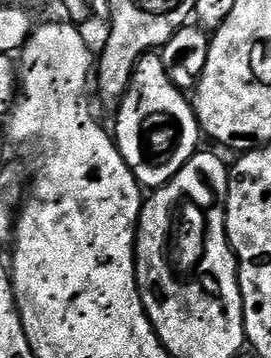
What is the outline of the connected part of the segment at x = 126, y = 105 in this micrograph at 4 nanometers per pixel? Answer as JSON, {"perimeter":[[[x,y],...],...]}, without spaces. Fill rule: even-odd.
{"perimeter":[[[147,52],[136,63],[130,85],[118,107],[113,138],[140,186],[154,189],[167,183],[198,151],[203,134],[195,108],[188,96],[170,81],[158,52]]]}

